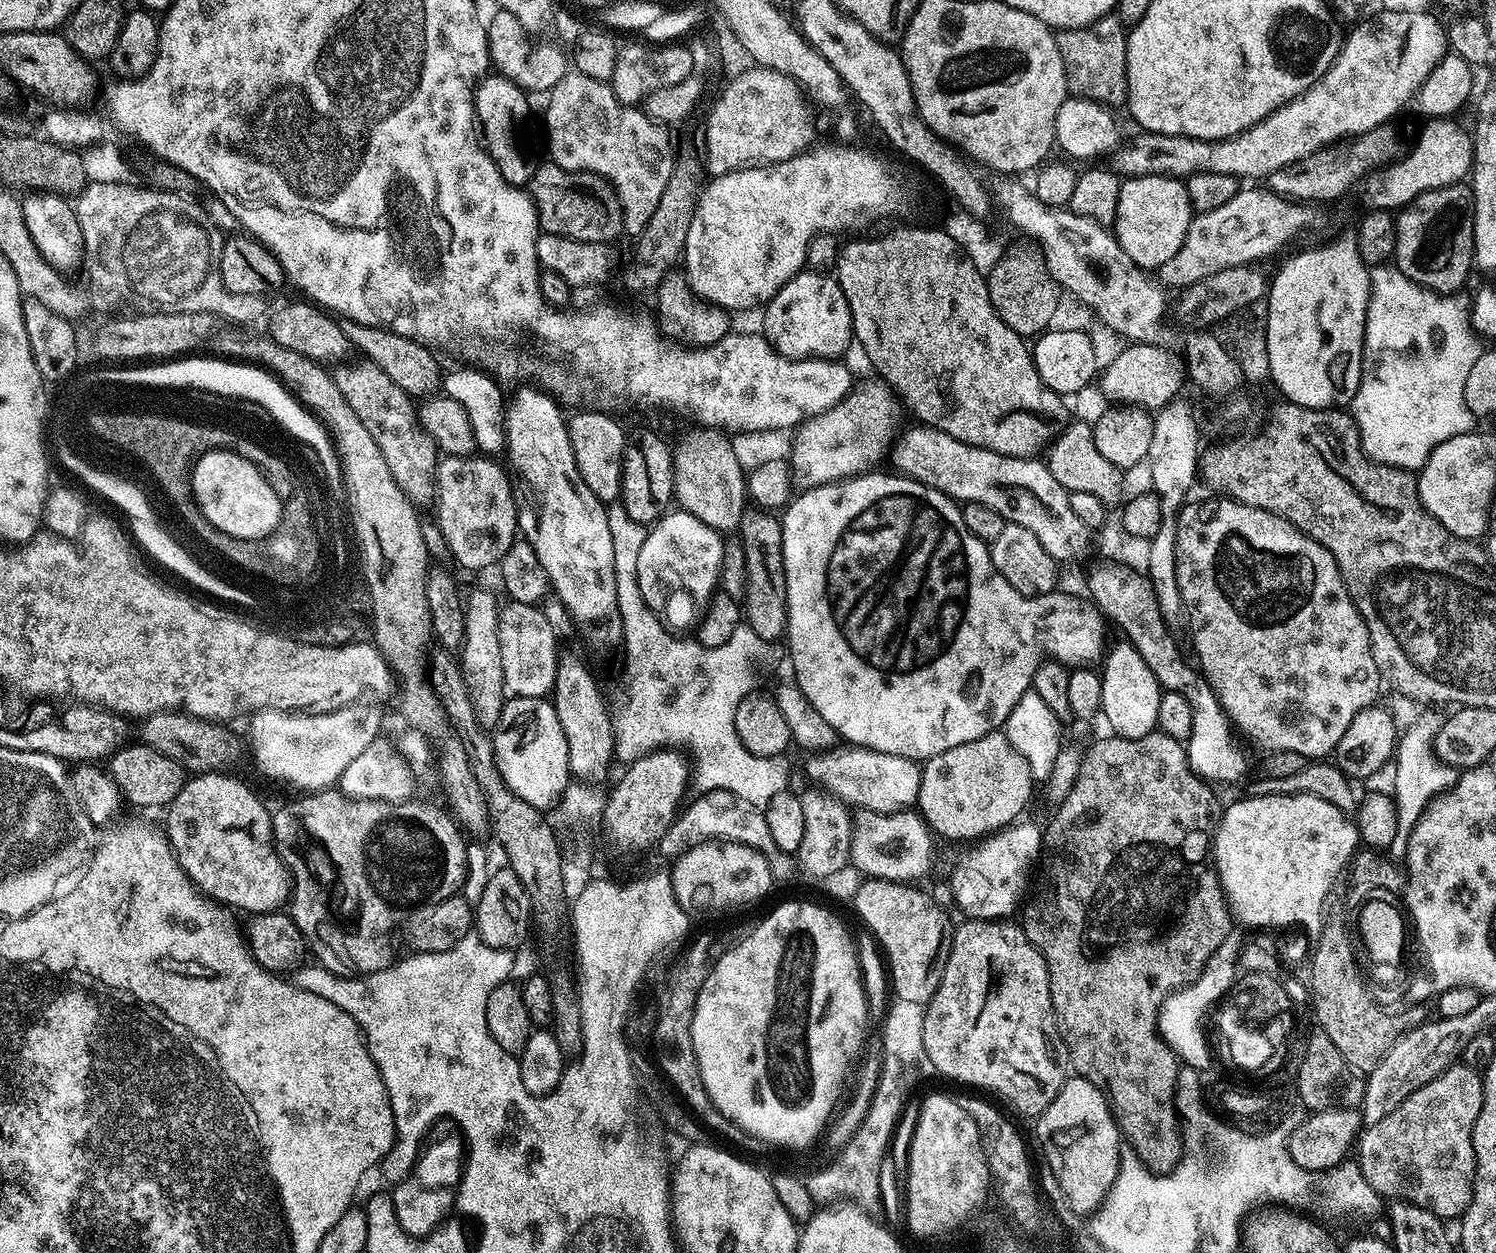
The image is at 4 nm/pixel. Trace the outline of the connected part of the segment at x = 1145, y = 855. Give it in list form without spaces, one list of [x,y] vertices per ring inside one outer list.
[[[1159,730],[1146,734],[1142,738],[1134,738],[1133,740],[1127,740],[1121,736],[1115,734],[1108,734],[1105,740],[1100,740],[1092,749],[1083,755],[1080,763],[1080,769],[1077,774],[1077,781],[1074,782],[1073,788],[1066,796],[1059,801],[1058,806],[1060,809],[1056,812],[1056,817],[1049,822],[1048,828],[1043,829],[1042,832],[1042,868],[1044,864],[1044,889],[1036,896],[1036,901],[1029,906],[1025,907],[1024,920],[1022,919],[1022,927],[1026,938],[1031,942],[1034,947],[1042,954],[1042,958],[1046,962],[1046,970],[1048,971],[1048,981],[1050,982],[1050,998],[1052,999],[1052,1005],[1056,1011],[1056,1024],[1060,1028],[1060,1036],[1064,1040],[1064,1045],[1068,1048],[1068,1063],[1071,1071],[1077,1076],[1086,1078],[1086,1082],[1094,1082],[1094,1086],[1098,1086],[1098,1090],[1102,1090],[1104,1097],[1108,1099],[1108,1106],[1112,1110],[1113,1116],[1116,1118],[1116,1124],[1120,1128],[1120,1135],[1130,1145],[1132,1151],[1134,1151],[1139,1158],[1140,1162],[1145,1164],[1148,1169],[1155,1173],[1167,1173],[1171,1171],[1173,1167],[1183,1157],[1183,1148],[1185,1143],[1185,1137],[1180,1137],[1180,1127],[1182,1127],[1181,1121],[1178,1119],[1176,1110],[1176,1085],[1177,1081],[1182,1076],[1182,1065],[1179,1060],[1176,1059],[1176,1053],[1162,1037],[1160,1036],[1159,1022],[1160,1022],[1160,1007],[1163,1006],[1165,998],[1171,996],[1173,992],[1184,987],[1185,984],[1192,984],[1202,974],[1202,970],[1216,950],[1218,946],[1222,946],[1222,942],[1226,942],[1226,934],[1230,934],[1234,931],[1234,916],[1230,911],[1230,905],[1228,898],[1224,894],[1224,888],[1220,884],[1220,878],[1216,875],[1216,870],[1213,861],[1210,859],[1210,853],[1212,850],[1212,841],[1216,835],[1216,826],[1220,823],[1220,817],[1222,815],[1222,804],[1216,801],[1216,796],[1211,792],[1209,785],[1205,781],[1201,780],[1199,776],[1193,772],[1192,767],[1188,764],[1188,754],[1185,745],[1181,741],[1170,738],[1164,732]]]

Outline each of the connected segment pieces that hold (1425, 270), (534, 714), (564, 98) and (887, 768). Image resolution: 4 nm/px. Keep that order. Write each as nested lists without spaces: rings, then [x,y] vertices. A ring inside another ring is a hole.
[[[1461,182],[1448,185],[1442,189],[1434,189],[1422,193],[1409,204],[1399,209],[1396,216],[1396,255],[1395,267],[1399,268],[1406,278],[1415,284],[1421,284],[1432,292],[1441,294],[1456,294],[1468,280],[1468,275],[1474,272],[1474,222],[1476,221],[1476,197],[1472,195],[1471,187]]]
[[[514,697],[502,710],[502,718],[491,733],[498,770],[518,794],[530,806],[541,810],[555,809],[570,783],[566,735],[558,720],[555,706],[545,697]]]
[[[570,70],[562,78],[562,82],[558,82],[558,86],[554,86],[552,91],[547,93],[546,100],[548,105],[544,108],[544,124],[548,127],[548,144],[546,140],[546,152],[550,155],[551,163],[557,164],[562,170],[570,170],[571,172],[592,172],[595,176],[601,176],[602,179],[608,181],[613,191],[616,192],[616,197],[622,208],[622,222],[624,223],[624,232],[630,237],[636,238],[640,232],[646,229],[647,222],[654,215],[654,210],[658,207],[658,202],[662,199],[662,192],[666,188],[667,182],[670,180],[671,172],[675,170],[677,157],[673,154],[672,156],[672,136],[667,127],[663,124],[659,124],[657,120],[652,119],[648,115],[647,111],[641,110],[639,107],[631,104],[621,104],[617,100],[614,90],[612,89],[611,83],[595,80],[594,78],[586,78],[586,74]]]
[[[837,746],[808,757],[809,760],[804,764],[805,774],[816,783],[813,785],[817,789],[841,804],[865,812],[898,812],[902,806],[916,804],[920,793],[921,765],[915,760],[855,746]]]

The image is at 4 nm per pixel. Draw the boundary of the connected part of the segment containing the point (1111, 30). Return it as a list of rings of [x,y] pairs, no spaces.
[[[1119,15],[1101,16],[1085,28],[1065,28],[1055,33],[1056,45],[1062,54],[1062,66],[1066,70],[1068,91],[1084,100],[1093,100],[1109,106],[1128,103],[1128,67],[1126,50],[1128,32]]]

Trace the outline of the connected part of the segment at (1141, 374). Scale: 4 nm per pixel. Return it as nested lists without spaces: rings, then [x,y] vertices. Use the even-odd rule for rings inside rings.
[[[1129,343],[1108,364],[1108,369],[1103,369],[1099,377],[1100,392],[1106,399],[1112,400],[1116,406],[1135,406],[1143,410],[1159,410],[1173,403],[1180,392],[1176,384],[1156,384],[1156,376],[1184,376],[1186,365],[1183,359],[1178,358],[1172,352],[1160,348],[1159,343],[1138,344]]]

